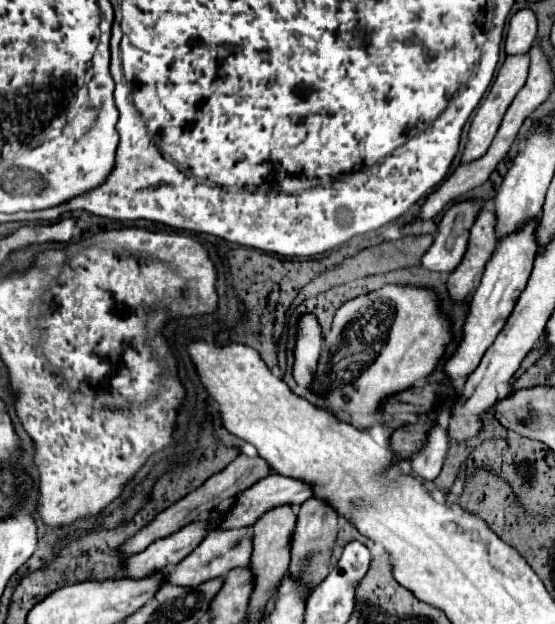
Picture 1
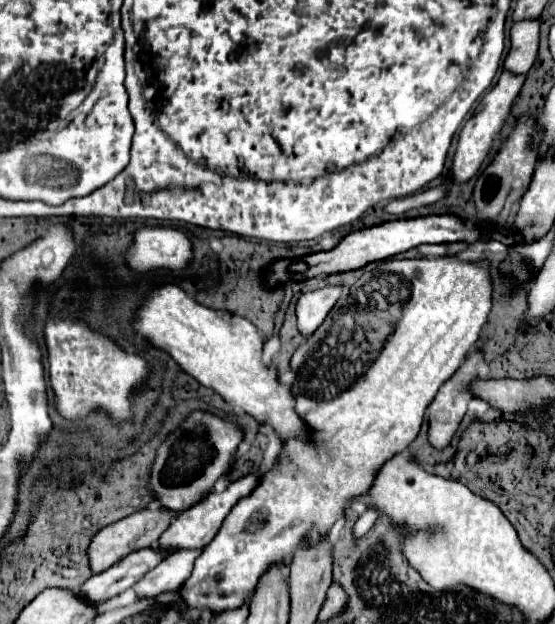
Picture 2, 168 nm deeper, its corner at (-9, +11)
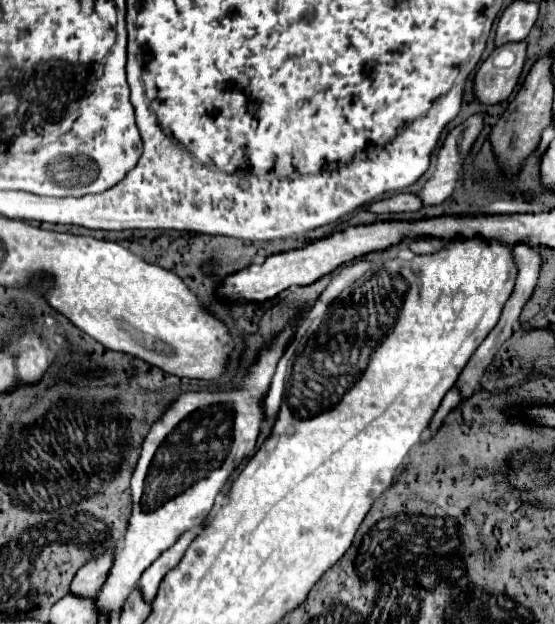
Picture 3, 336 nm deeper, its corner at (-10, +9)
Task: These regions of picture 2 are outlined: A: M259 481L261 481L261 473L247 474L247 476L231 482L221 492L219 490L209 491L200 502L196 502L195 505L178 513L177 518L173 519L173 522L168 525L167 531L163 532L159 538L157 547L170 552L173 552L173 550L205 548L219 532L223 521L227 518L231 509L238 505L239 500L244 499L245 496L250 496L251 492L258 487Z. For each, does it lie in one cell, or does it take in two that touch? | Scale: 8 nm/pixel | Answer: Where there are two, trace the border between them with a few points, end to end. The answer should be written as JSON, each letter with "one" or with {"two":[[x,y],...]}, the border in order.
{"A":"one"}

